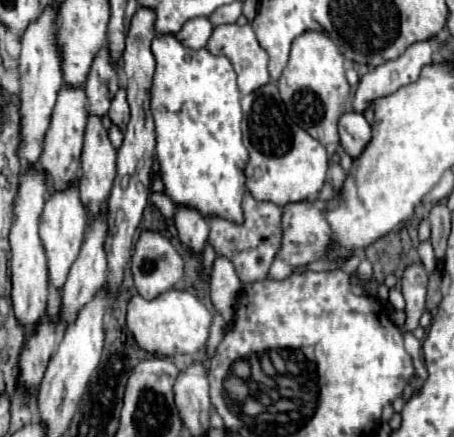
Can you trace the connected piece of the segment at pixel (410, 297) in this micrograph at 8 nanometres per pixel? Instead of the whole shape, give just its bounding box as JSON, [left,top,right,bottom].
[401,264,427,332]

